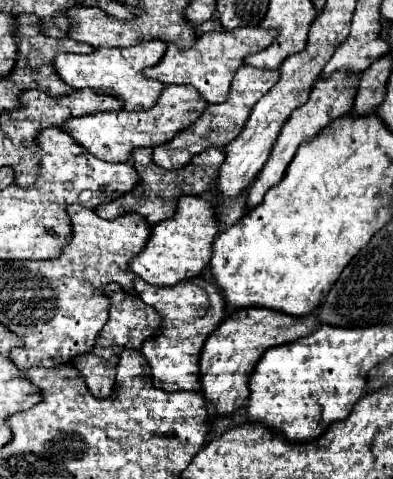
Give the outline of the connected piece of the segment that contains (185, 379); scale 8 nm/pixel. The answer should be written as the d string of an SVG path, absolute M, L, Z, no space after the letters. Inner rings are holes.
M140 277L134 279L134 291L136 295L154 307L160 317L162 325L156 333L156 337L150 337L142 343L140 353L150 365L150 379L154 387L162 391L200 391L198 381L198 357L204 345L204 339L220 325L220 321L226 317L224 311L224 297L222 293L206 279L194 277L184 279L170 287L158 287L142 281Z

